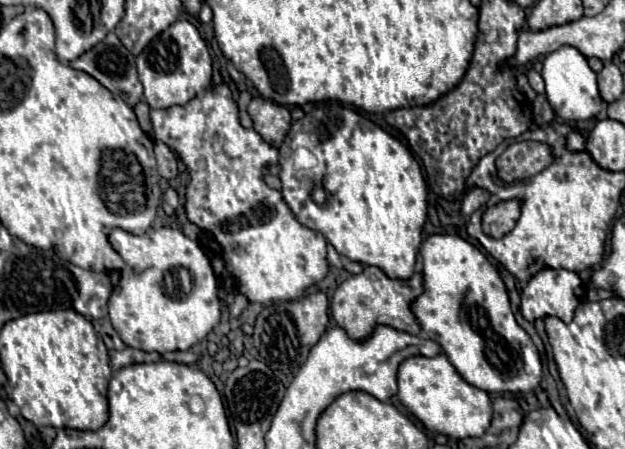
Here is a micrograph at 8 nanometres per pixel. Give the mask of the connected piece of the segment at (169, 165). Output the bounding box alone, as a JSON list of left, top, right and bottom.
[154,142,178,178]

